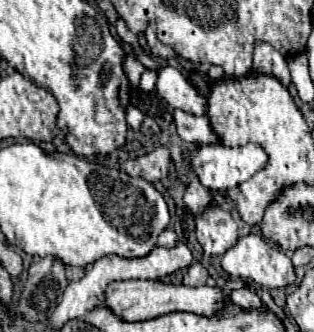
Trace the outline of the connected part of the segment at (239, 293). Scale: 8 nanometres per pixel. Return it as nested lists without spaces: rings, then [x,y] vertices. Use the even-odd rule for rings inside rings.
[[[242,288],[242,290],[232,290],[230,298],[244,310],[254,310],[254,308],[260,308],[262,306],[262,300],[256,292],[252,292],[250,288]]]

